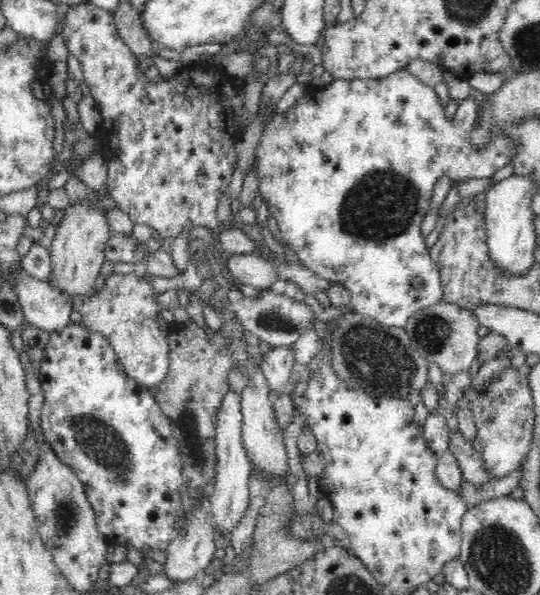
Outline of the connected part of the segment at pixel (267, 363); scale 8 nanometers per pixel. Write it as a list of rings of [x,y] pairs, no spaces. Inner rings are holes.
[[[274,347],[265,355],[260,367],[267,378],[270,394],[276,397],[290,389],[290,374],[295,355],[291,347]]]

